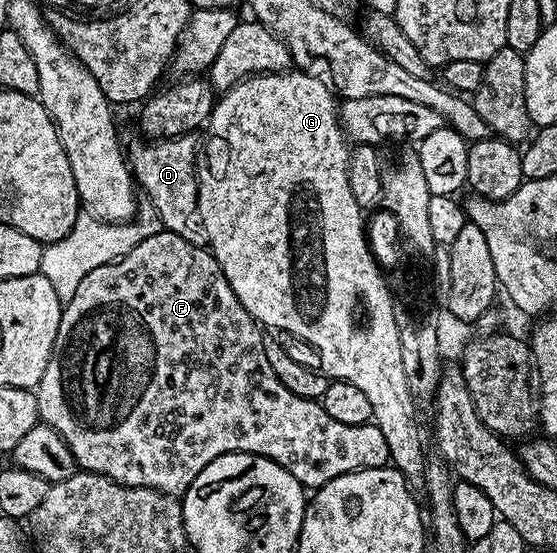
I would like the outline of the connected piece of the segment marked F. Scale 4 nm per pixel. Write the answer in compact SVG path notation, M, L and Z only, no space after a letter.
M161 229L143 239L134 249L130 249L130 253L126 253L126 257L122 257L117 263L107 263L98 269L90 269L90 273L82 277L82 285L74 289L74 297L70 297L70 301L63 304L58 337L50 353L46 373L42 373L34 390L38 401L39 422L53 427L62 437L62 441L66 441L70 453L74 453L77 468L81 472L105 475L122 486L148 487L163 495L180 497L188 490L194 477L198 477L198 473L202 473L202 469L210 465L210 461L235 451L273 459L278 465L285 467L305 489L325 487L327 483L334 481L334 477L342 477L351 471L389 466L386 437L382 437L382 429L375 422L342 425L342 421L334 421L334 417L326 413L323 402L298 397L290 393L290 389L286 389L282 381L278 381L274 369L270 369L270 361L266 361L265 332L261 324L257 323L253 315L246 313L242 301L238 301L234 289L230 289L230 281L226 281L211 250L203 246L195 247L190 240L191 238Z

